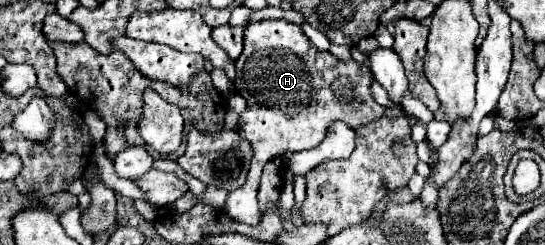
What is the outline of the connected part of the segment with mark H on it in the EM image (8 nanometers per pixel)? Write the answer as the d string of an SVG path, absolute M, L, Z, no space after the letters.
M262 20L246 26L244 50L236 60L234 90L246 100L248 110L240 114L236 130L252 144L254 158L246 184L228 194L224 210L230 218L250 226L260 222L256 194L264 164L272 156L316 148L324 140L328 126L336 120L356 128L382 118L384 108L372 96L372 74L368 66L346 62L346 76L352 78L356 90L352 104L334 98L330 84L338 76L338 58L334 58L330 52L318 50L300 30L300 26L286 20Z

